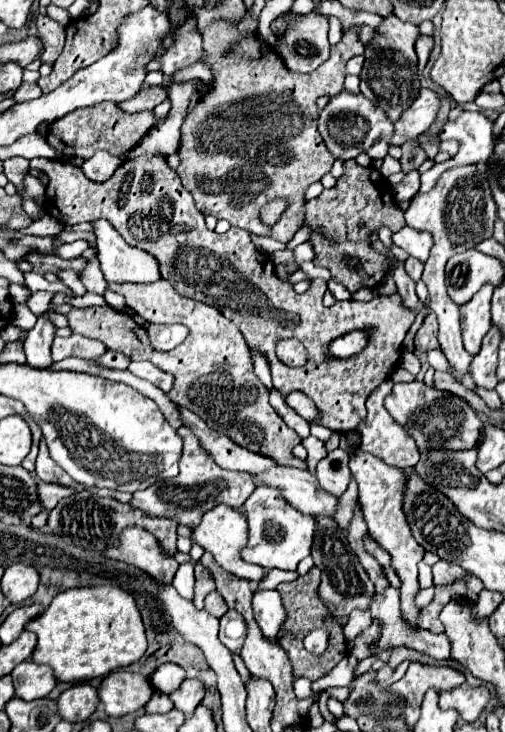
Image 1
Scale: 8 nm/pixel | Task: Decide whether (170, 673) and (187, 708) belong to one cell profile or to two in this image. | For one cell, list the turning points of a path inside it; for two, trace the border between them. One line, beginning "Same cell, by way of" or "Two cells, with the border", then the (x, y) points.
Two cells, with the border (169, 695), (186, 679)

